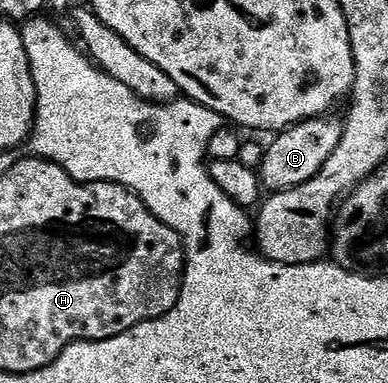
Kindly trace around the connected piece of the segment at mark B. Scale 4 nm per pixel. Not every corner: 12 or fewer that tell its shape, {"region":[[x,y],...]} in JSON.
{"region":[[336,114],[291,124],[265,147],[269,193],[310,182],[342,142]]}

